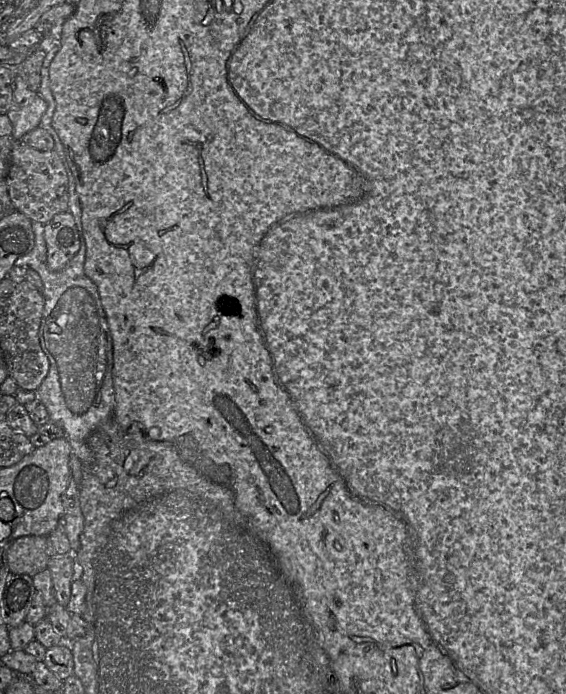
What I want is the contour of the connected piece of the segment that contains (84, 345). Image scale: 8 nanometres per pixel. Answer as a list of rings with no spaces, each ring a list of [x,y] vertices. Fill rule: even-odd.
[[[33,221],[32,228],[34,231],[35,236],[35,246],[31,252],[27,255],[18,258],[15,261],[15,266],[24,266],[30,267],[31,269],[35,270],[42,282],[43,282],[43,289],[42,289],[42,296],[44,298],[44,310],[42,315],[42,321],[39,329],[39,338],[42,350],[46,354],[47,358],[50,362],[50,367],[47,376],[36,390],[37,398],[44,404],[48,415],[49,415],[49,422],[54,422],[61,426],[65,431],[65,438],[69,442],[85,442],[89,435],[96,430],[102,423],[104,423],[107,419],[114,417],[114,408],[115,408],[115,395],[114,395],[114,385],[113,385],[113,378],[112,378],[112,369],[113,369],[113,344],[112,344],[112,337],[108,327],[108,322],[106,319],[106,315],[104,309],[102,307],[100,296],[98,293],[98,289],[96,285],[85,275],[84,272],[84,264],[85,264],[85,256],[86,256],[86,241],[85,236],[83,233],[83,237],[80,237],[80,249],[77,254],[70,260],[70,262],[66,265],[64,269],[59,272],[51,271],[47,266],[47,247],[46,241],[44,236],[45,225]]]

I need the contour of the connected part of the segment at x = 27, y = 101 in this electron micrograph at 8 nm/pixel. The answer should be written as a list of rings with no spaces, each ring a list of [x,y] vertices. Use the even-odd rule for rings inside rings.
[[[18,68],[15,69],[13,107],[7,115],[13,125],[12,138],[17,142],[40,125],[48,104],[42,96],[29,88]]]

